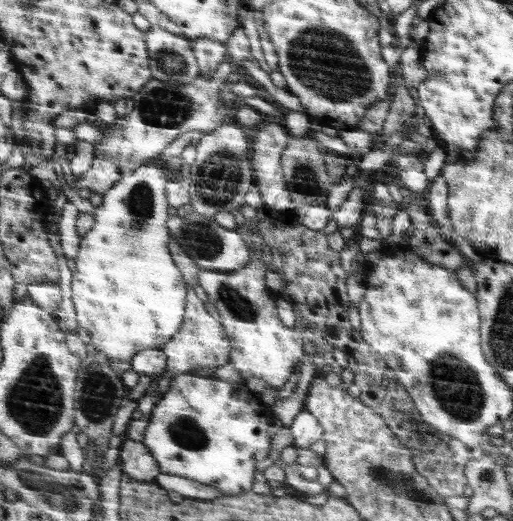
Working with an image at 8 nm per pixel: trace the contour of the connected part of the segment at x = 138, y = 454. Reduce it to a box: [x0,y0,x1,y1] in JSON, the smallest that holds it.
[118,437,160,481]

